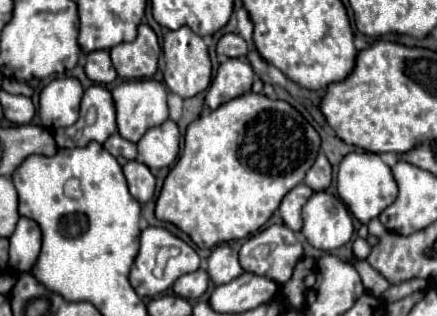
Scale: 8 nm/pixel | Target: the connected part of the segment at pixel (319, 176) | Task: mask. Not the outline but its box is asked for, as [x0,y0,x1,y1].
[306,152,332,192]

